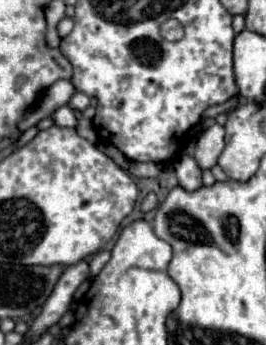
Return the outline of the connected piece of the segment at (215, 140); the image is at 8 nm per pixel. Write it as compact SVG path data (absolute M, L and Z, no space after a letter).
M215 123L211 127L207 127L199 141L197 141L197 147L195 147L195 159L199 163L201 169L209 169L217 163L221 151L225 147L225 129L223 125Z

